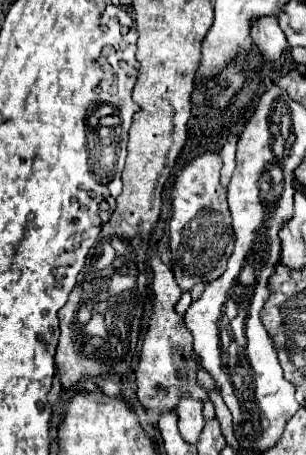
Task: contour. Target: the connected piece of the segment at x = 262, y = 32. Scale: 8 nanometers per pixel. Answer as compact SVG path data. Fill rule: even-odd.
M273 16L257 18L257 22L253 22L251 38L259 46L261 54L265 56L265 60L279 60L279 56L287 48L285 34L279 28L277 18L273 18Z

